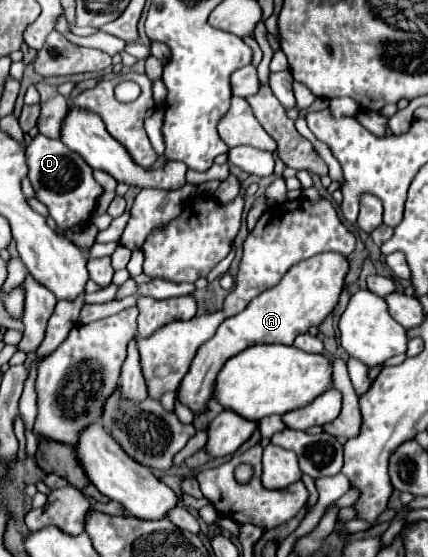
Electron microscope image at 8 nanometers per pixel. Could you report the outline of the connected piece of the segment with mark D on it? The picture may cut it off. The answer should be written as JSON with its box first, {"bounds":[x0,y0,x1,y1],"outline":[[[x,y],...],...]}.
{"bounds":[27,133,103,231],"outline":[[[39,133],[27,147],[27,165],[29,181],[35,187],[37,199],[47,205],[49,215],[59,225],[59,231],[73,225],[83,225],[89,219],[99,195],[103,193],[103,187],[95,181],[93,169],[85,163],[85,159],[81,159],[75,151],[63,147],[61,141],[47,139]]]}

